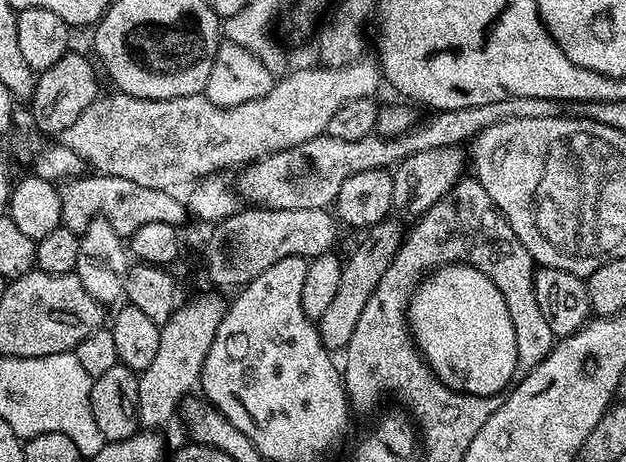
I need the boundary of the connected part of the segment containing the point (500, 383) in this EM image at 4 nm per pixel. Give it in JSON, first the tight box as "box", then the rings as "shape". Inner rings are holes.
{"box":[407,264,517,397],"shape":[[[447,264],[436,269],[428,278],[413,289],[413,296],[407,305],[407,327],[417,349],[433,372],[448,388],[467,396],[496,397],[514,383],[517,372],[517,347],[515,330],[507,314],[507,302],[499,294],[499,286],[470,264]]]}

